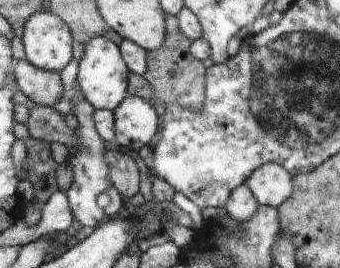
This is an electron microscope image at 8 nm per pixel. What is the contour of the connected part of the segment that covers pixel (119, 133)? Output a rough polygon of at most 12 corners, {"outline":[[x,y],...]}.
{"outline":[[140,96],[113,111],[116,145],[151,145],[158,115]]}

